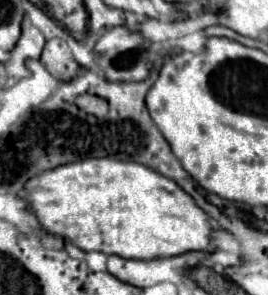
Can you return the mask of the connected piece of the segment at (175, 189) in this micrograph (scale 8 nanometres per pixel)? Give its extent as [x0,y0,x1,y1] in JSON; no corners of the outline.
[27,158,215,260]

